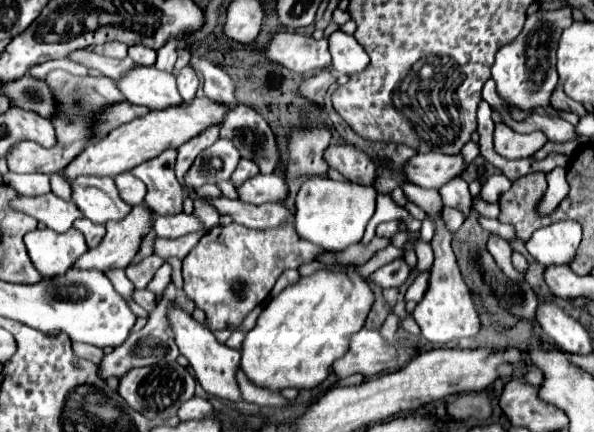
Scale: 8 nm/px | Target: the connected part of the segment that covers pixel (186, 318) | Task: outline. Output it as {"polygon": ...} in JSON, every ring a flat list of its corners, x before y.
{"polygon":[[171,302,169,310,167,310,167,320,169,320,169,328,173,330,175,334,175,344,179,346,181,354,189,360,191,368,195,370,197,374,197,380,201,382,203,390,213,394,213,396,219,396,219,398,225,398,225,400,231,400,235,402,237,410,243,412,243,414,257,414,261,408,259,406,249,406,247,402,241,402,241,394,237,390,237,382,233,378,233,374,237,372,237,364,239,364,239,350,233,350,225,344,219,344,215,340,215,336,211,334,211,330,205,326,205,324,199,324,193,320,193,316,189,312,185,312,183,308,179,308,175,302]]}

